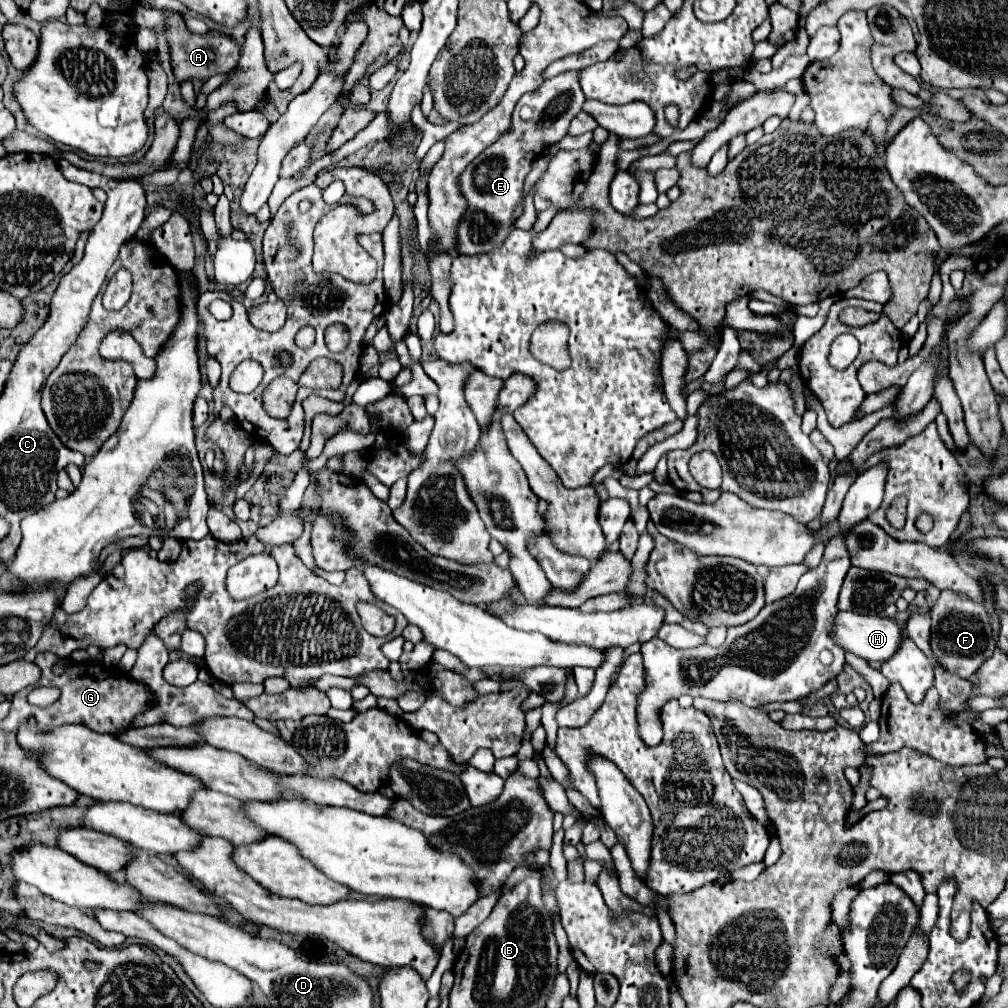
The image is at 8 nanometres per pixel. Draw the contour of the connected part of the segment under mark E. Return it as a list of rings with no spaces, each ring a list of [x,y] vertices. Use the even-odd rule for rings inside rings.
[[[563,72],[551,80],[545,80],[535,92],[529,92],[521,96],[517,102],[513,116],[511,116],[511,128],[505,132],[495,144],[485,148],[465,170],[463,176],[459,176],[459,188],[463,192],[463,198],[467,200],[467,214],[463,214],[463,220],[459,220],[459,248],[455,248],[457,254],[481,254],[489,252],[495,246],[499,246],[509,232],[513,230],[513,208],[521,200],[521,190],[523,190],[523,180],[531,170],[531,162],[547,150],[551,144],[559,142],[569,128],[569,122],[581,112],[583,106],[583,90],[579,86],[579,72]]]

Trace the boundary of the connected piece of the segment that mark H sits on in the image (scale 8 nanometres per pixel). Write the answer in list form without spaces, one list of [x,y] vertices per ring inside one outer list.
[[[839,612],[835,618],[835,628],[833,628],[833,638],[837,644],[841,644],[847,652],[853,652],[867,662],[887,662],[895,652],[899,650],[899,644],[903,642],[903,630],[897,622],[885,616],[861,616],[855,612]]]

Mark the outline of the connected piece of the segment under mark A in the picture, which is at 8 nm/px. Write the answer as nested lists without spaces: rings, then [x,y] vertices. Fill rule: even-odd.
[[[165,10],[165,20],[163,20],[163,32],[169,44],[169,54],[171,54],[171,68],[175,74],[177,84],[183,84],[183,80],[207,80],[215,74],[231,72],[237,62],[239,62],[239,46],[235,44],[233,38],[219,34],[219,32],[207,32],[203,36],[193,34],[179,12]]]

